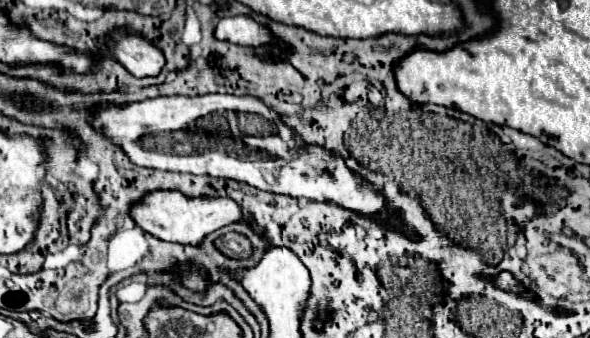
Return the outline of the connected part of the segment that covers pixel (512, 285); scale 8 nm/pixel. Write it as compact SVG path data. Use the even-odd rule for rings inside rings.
M500 273L496 279L494 279L494 283L498 285L498 287L502 287L502 289L512 289L512 291L522 291L522 287L514 281L514 277L510 275L510 273Z

